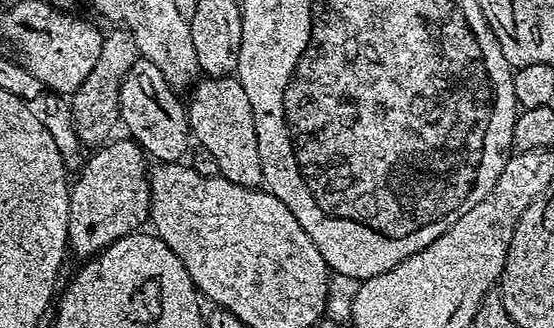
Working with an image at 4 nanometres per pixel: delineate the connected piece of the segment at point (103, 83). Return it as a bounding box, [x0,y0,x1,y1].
[69,28,140,148]

